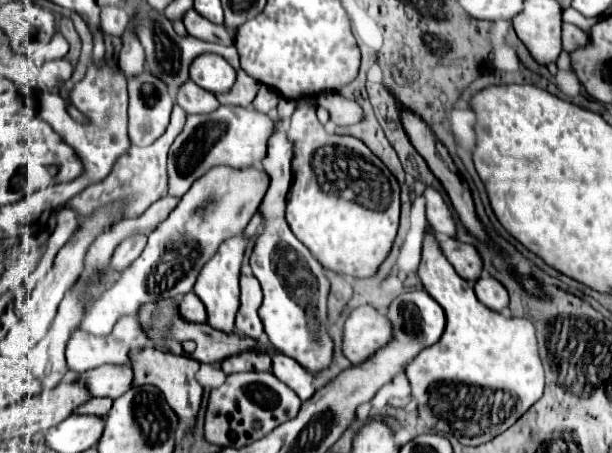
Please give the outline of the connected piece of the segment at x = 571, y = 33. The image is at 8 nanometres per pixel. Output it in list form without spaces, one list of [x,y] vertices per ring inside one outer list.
[[[563,23],[563,49],[565,51],[573,51],[575,47],[583,45],[585,41],[587,41],[587,35],[579,27],[575,27],[571,23]]]

